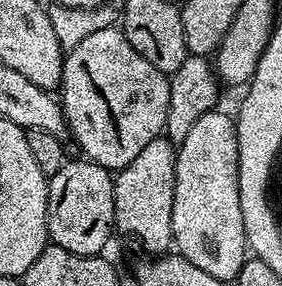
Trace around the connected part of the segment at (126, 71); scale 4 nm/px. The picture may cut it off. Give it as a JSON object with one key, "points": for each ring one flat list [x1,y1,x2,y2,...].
{"points":[[111,27,96,31,65,54,60,100,69,136,74,136,75,143,82,148,81,156,85,160,94,161,105,169,122,169,128,163,132,163,132,159,136,159,136,155,140,155,140,151,144,151,144,147,148,147,152,139,163,136,169,94,169,76,152,67,152,63,148,63,148,59,144,59,144,55,140,55,140,51,132,47,132,43,128,43,121,28]]}

